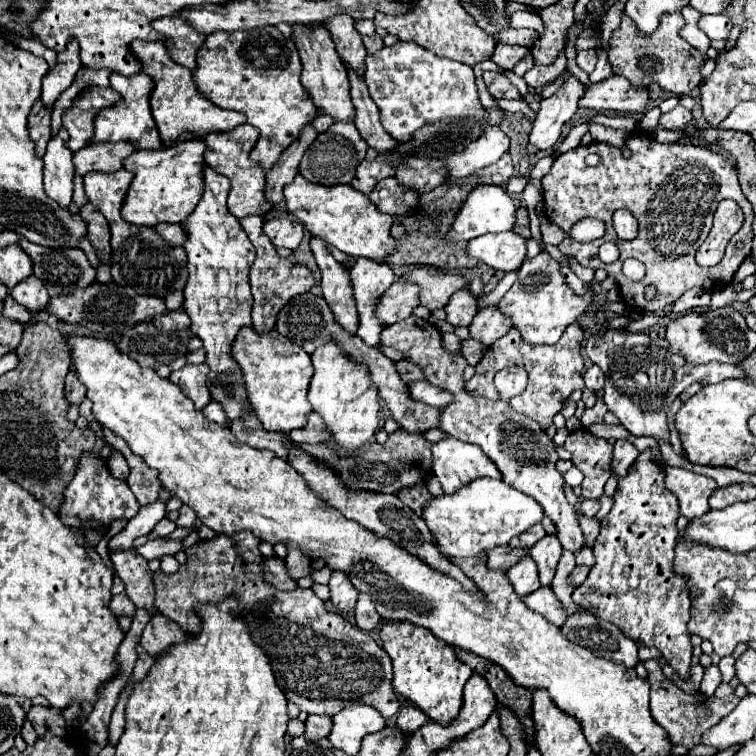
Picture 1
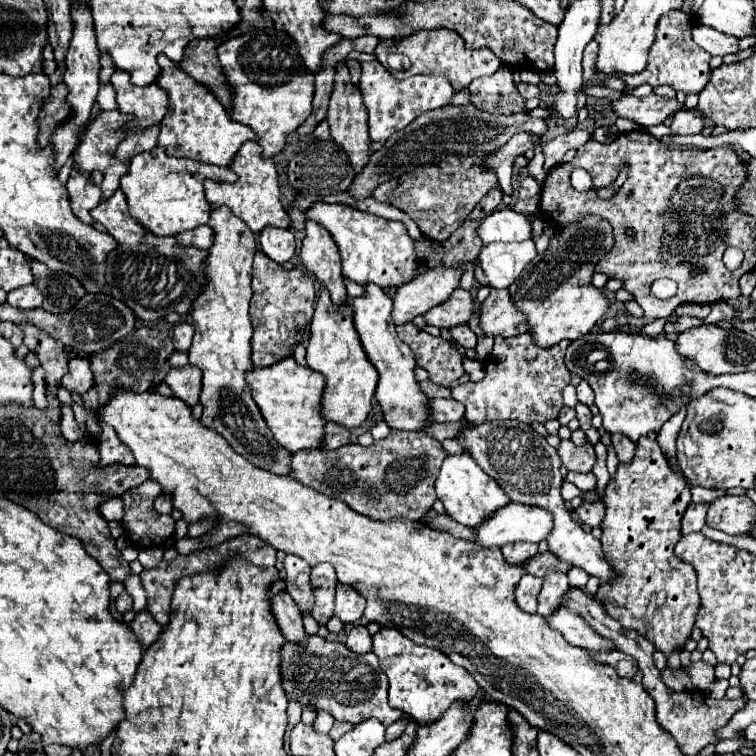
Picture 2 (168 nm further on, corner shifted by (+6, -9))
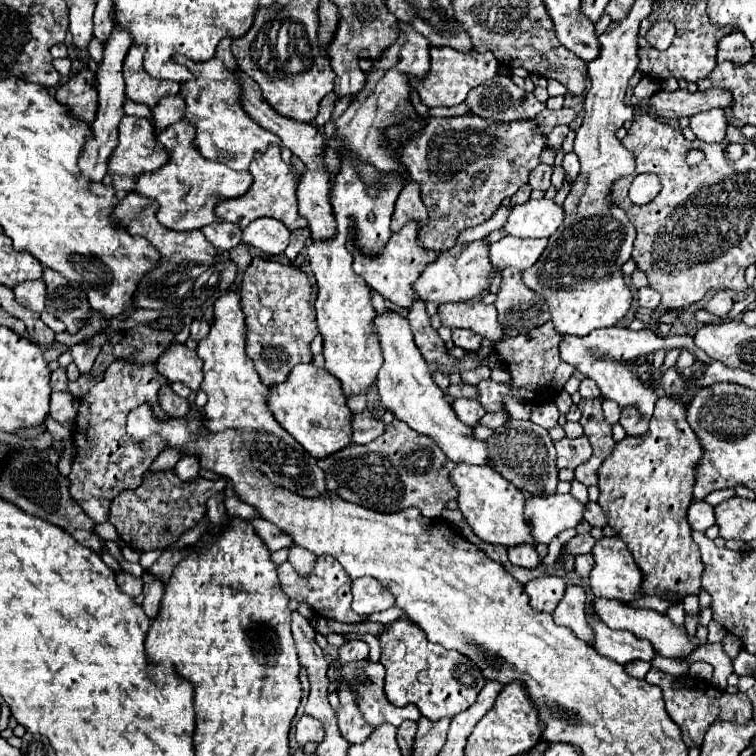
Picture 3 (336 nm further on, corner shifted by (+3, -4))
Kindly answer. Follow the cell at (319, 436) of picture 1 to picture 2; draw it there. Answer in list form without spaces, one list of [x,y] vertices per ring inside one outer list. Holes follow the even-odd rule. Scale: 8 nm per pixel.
[[[328,422],[324,426],[324,440],[322,440],[322,448],[328,448],[328,450],[336,450],[344,444],[350,442],[350,432],[344,430],[342,426],[336,426],[334,422]]]

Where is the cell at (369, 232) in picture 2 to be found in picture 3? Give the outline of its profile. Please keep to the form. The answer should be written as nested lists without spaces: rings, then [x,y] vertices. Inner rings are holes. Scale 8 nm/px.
[[[407,223],[399,233],[393,233],[389,243],[385,245],[385,251],[381,257],[365,257],[357,247],[353,247],[353,271],[357,271],[359,277],[365,279],[365,283],[377,291],[381,297],[389,299],[401,309],[411,309],[411,305],[419,299],[417,291],[413,289],[413,283],[419,279],[423,269],[437,259],[435,251],[423,249],[419,245],[419,227],[417,223]]]

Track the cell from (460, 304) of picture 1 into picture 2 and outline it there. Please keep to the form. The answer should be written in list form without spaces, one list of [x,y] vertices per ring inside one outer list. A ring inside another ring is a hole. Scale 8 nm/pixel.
[[[468,324],[466,326],[454,326],[454,328],[450,328],[450,334],[464,348],[474,348],[476,346],[476,334],[470,330]]]

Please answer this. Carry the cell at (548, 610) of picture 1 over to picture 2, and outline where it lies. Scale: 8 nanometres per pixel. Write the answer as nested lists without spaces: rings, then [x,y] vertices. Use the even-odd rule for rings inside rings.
[[[566,608],[554,610],[554,614],[550,614],[550,618],[544,618],[544,620],[552,630],[558,630],[570,644],[576,644],[580,648],[588,648],[594,652],[614,650],[614,644],[610,640],[596,634],[578,614]]]

